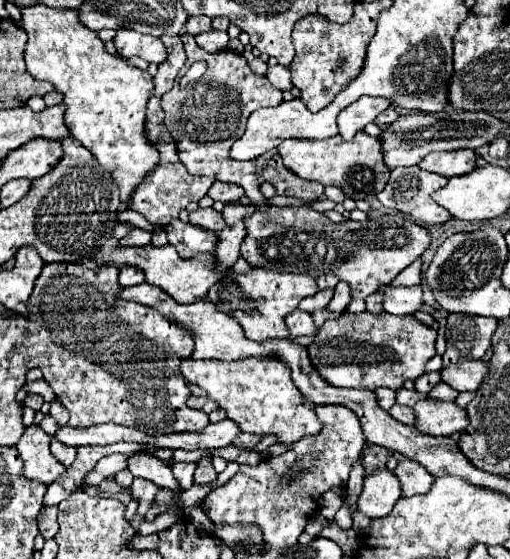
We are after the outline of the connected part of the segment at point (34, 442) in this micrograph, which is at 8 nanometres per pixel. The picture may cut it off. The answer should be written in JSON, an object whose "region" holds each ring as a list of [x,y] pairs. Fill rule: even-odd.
{"region":[[[35,424],[25,428],[25,434],[17,442],[17,450],[25,464],[23,474],[29,480],[51,484],[67,470],[61,462],[57,462],[51,456],[49,442],[51,442],[51,436],[45,434],[41,426],[35,426]]]}

